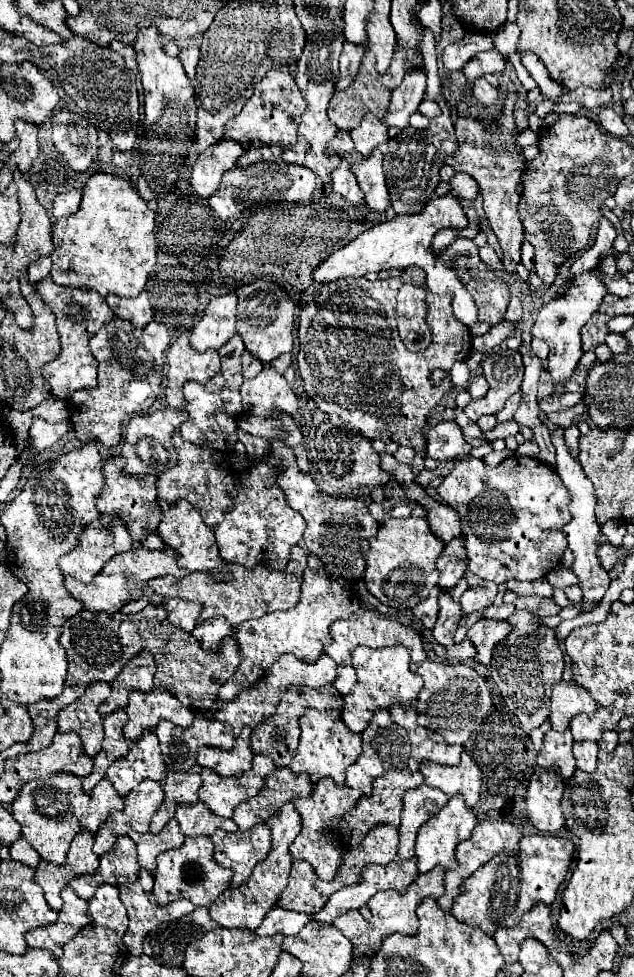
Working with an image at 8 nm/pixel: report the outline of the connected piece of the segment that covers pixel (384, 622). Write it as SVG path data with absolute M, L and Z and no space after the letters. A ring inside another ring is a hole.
M359 609L355 611L349 619L339 619L331 625L331 637L333 637L333 643L325 647L325 653L329 655L337 664L337 677L335 677L335 683L333 687L345 695L349 693L355 683L357 683L357 677L355 677L355 669L351 667L351 651L353 647L357 645L367 645L371 649L379 649L379 647L391 647L391 645L397 645L397 643L403 643L411 649L411 661L413 663L419 663L419 661L425 661L427 655L425 655L425 647L423 647L423 639L421 635L411 627L411 625L403 625L399 621L393 621L385 615L381 615L379 611L371 611L371 609Z

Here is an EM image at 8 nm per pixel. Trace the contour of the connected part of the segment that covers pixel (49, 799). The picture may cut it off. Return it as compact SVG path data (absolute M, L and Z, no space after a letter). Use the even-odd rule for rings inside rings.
M55 773L49 779L37 779L23 785L17 799L11 805L13 817L21 825L21 835L33 845L33 849L51 863L65 863L65 855L69 851L69 845L73 841L73 835L81 827L95 833L99 825L113 813L121 811L123 797L115 791L113 783L109 779L101 779L91 795L87 795L81 787L81 779L71 773Z

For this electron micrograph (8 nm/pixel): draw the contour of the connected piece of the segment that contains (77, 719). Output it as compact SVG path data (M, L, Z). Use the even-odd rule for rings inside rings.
M95 681L87 687L85 695L69 705L69 709L61 711L57 717L59 731L75 731L79 733L85 753L95 757L101 751L103 743L103 721L97 713L97 707L109 699L111 685L105 681Z

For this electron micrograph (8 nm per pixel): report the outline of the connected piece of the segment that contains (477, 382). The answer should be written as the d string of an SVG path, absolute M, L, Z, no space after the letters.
M475 375L475 377L471 379L469 387L467 387L467 391L471 393L471 397L473 397L473 399L483 397L483 395L487 393L487 389L489 389L489 383L487 383L487 379L485 379L483 375Z

